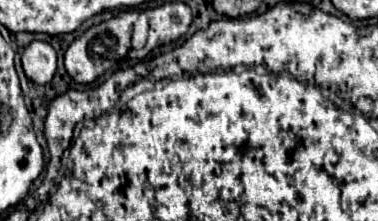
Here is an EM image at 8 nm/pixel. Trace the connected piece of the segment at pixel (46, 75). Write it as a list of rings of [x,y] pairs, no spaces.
[[[41,40],[31,42],[25,48],[21,60],[23,60],[23,70],[31,82],[47,84],[53,80],[57,70],[57,54],[47,42]]]

